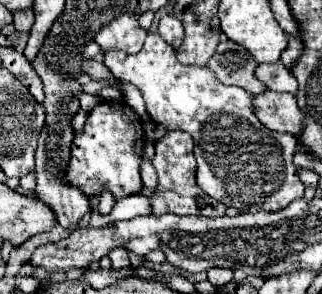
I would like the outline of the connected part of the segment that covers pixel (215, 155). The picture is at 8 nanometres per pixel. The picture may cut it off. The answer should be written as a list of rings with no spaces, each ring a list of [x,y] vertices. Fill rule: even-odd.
[[[148,32],[148,38],[138,54],[126,54],[118,50],[106,52],[104,64],[114,78],[122,82],[132,82],[142,92],[148,114],[154,120],[154,124],[162,126],[166,132],[188,132],[194,138],[194,156],[198,160],[196,184],[214,200],[226,206],[236,206],[240,212],[276,212],[286,208],[292,200],[304,196],[304,184],[298,178],[298,170],[292,162],[298,138],[294,134],[278,134],[260,124],[252,110],[254,96],[244,88],[222,84],[218,78],[214,78],[214,72],[210,72],[208,68],[182,66],[176,60],[176,54],[170,48],[170,44],[166,44],[166,40],[158,36],[158,32]]]

